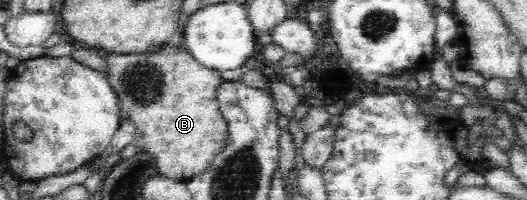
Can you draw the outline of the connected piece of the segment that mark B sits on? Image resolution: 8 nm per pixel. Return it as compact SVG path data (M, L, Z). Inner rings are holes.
M166 45L163 50L160 50L154 54L114 54L110 52L106 58L107 60L107 76L110 76L109 81L111 82L112 89L116 91L120 104L127 110L129 116L128 120L132 121L137 126L136 132L136 143L138 150L151 156L154 160L154 165L157 172L160 175L167 176L168 178L185 183L191 176L203 173L204 170L210 166L210 161L214 158L214 155L220 150L224 150L226 138L228 138L228 129L225 125L224 120L220 116L220 111L216 100L216 89L221 84L222 75L216 70L204 67L192 53L185 49L178 49L172 46Z

